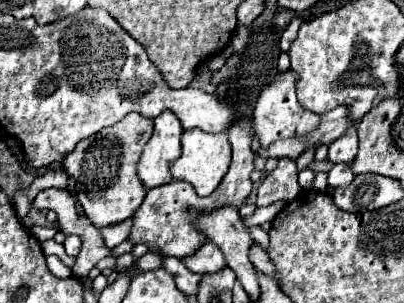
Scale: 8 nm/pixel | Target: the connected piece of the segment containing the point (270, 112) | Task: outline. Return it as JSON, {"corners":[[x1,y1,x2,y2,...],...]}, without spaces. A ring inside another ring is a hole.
{"corners":[[289,70,285,74,277,74,275,80,261,90,255,104,255,130,263,146,269,146,275,140,303,136,319,124,319,114,313,114,299,104,297,94,295,94,295,82,297,82,297,76,295,72]]}

